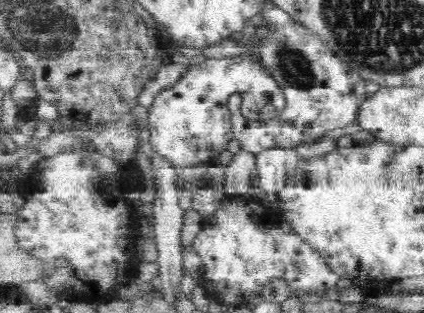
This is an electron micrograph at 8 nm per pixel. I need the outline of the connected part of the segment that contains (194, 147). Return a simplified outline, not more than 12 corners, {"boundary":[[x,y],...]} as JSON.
{"boundary":[[241,56],[192,60],[148,107],[149,149],[176,169],[234,138],[228,99],[271,119],[283,92]]}

